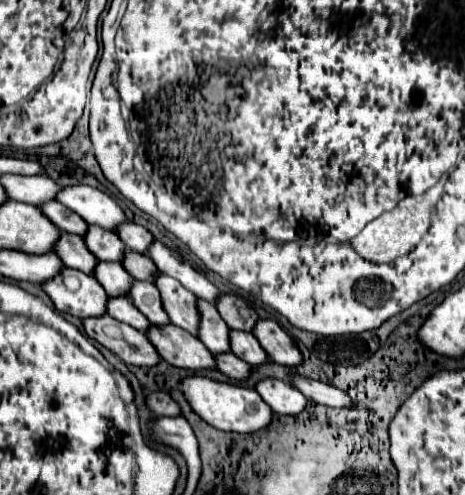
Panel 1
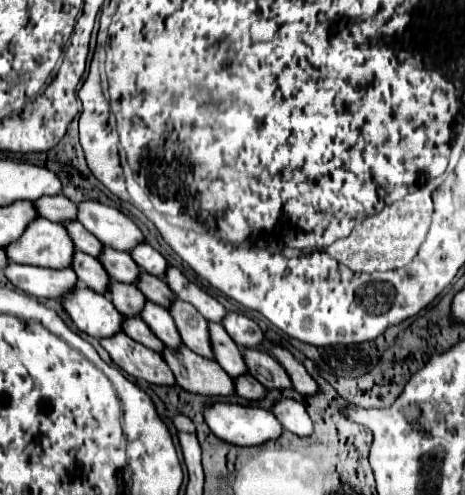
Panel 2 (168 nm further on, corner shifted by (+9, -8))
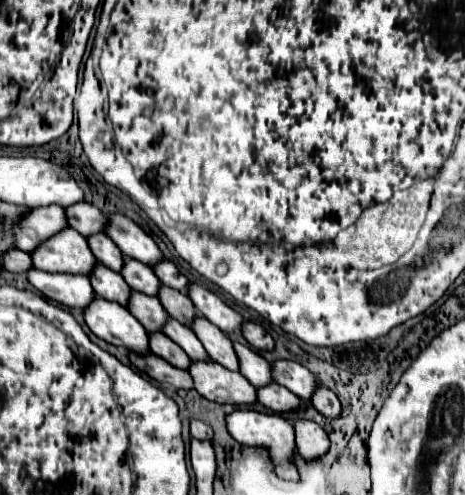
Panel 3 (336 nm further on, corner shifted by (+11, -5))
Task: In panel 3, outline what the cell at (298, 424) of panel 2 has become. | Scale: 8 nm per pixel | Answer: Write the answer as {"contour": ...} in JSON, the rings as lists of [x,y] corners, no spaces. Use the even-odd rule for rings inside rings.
{"contour":[[[298,419],[294,421],[294,429],[296,429],[296,447],[304,461],[314,461],[328,453],[330,439],[318,423]]]}

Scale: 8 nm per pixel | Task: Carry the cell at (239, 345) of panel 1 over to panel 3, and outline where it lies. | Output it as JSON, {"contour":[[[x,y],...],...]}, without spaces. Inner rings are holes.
{"contour":[[[276,361],[274,363],[274,381],[278,385],[284,385],[304,401],[310,401],[320,381],[314,373],[310,373],[304,365],[296,361]]]}

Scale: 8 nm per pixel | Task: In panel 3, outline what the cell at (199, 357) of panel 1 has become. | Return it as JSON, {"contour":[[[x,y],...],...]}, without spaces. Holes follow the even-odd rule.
{"contour":[[[196,361],[190,367],[194,389],[214,403],[252,405],[256,403],[256,387],[238,371],[228,371],[220,363]]]}

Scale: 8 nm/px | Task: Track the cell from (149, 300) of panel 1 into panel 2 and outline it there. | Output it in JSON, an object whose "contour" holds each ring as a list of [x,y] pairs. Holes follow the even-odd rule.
{"contour":[[[146,300],[146,306],[142,308],[140,318],[150,326],[150,330],[166,344],[166,346],[180,346],[180,336],[178,330],[174,326],[172,316],[168,314],[168,310],[162,310],[162,306]]]}

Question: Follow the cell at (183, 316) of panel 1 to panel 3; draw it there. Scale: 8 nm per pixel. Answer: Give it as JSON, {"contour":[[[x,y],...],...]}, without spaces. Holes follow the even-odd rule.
{"contour":[[[200,315],[192,323],[192,331],[198,335],[198,339],[202,341],[204,349],[208,351],[212,361],[224,365],[230,371],[238,371],[236,351],[232,347],[232,341],[228,339],[228,335],[224,335],[216,325],[212,325],[206,317],[200,317]]]}

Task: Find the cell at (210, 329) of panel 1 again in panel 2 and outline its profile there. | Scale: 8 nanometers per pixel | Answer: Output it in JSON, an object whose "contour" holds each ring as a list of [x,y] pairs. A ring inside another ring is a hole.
{"contour":[[[210,322],[210,344],[214,350],[214,360],[230,374],[232,378],[246,374],[246,366],[242,360],[242,350],[236,346],[236,342],[226,334],[222,324]]]}

